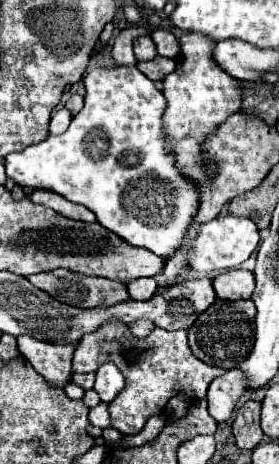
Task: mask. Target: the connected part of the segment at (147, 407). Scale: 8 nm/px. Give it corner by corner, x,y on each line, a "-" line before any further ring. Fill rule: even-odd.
110,321
100,325
96,333
86,333
74,351
72,367
74,373
96,373
98,367
108,361
120,369
126,381
124,389
108,405
112,427
122,435
134,435
142,431
148,417
162,413
166,403
180,391
188,397
204,399
208,383
226,373
226,369
206,365
192,355
186,331
164,331
155,327
146,339
136,339
122,321

